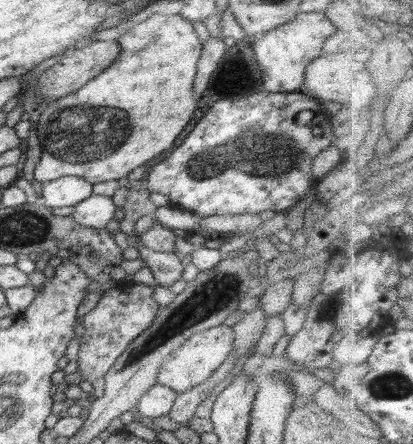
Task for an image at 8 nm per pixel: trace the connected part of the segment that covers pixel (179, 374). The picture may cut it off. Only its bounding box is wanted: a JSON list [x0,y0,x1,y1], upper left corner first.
[157,324,234,393]

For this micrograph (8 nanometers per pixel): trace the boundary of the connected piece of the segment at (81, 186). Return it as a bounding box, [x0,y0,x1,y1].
[41,176,93,209]

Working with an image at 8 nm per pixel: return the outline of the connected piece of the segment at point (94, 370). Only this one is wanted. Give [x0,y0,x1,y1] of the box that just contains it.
[77,283,159,398]

